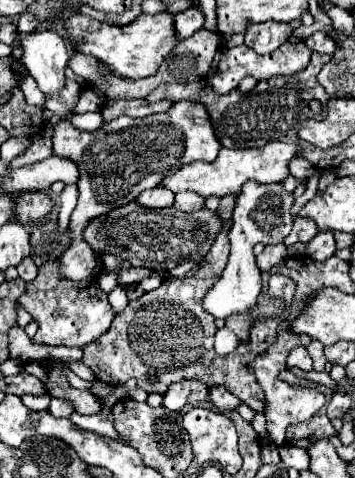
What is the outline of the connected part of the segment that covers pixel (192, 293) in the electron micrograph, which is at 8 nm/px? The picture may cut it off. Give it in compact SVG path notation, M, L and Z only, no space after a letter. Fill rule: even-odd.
M227 195L219 203L219 219L223 223L221 233L217 235L217 241L213 243L211 251L207 253L205 261L199 263L195 269L191 269L183 277L169 277L169 281L163 281L163 285L155 291L145 293L141 299L129 301L123 313L119 313L109 331L101 335L101 339L89 343L83 347L83 363L95 373L95 377L107 385L119 385L127 379L137 379L137 385L143 387L145 393L159 393L163 395L171 383L183 381L183 379L197 379L211 385L223 385L229 389L235 397L239 397L243 403L247 403L253 411L263 411L263 391L255 379L253 373L253 359L259 351L267 349L275 343L277 337L277 325L288 317L288 311L293 301L295 285L289 277L281 274L272 274L269 278L268 294L273 299L281 299L285 303L285 312L279 317L267 319L259 318L251 327L249 341L241 341L237 349L229 355L217 355L213 349L213 337L215 337L215 317L209 315L201 307L203 295L211 285L217 283L221 277L227 259L229 259L229 221L235 207L235 195ZM181 319L191 319L189 323ZM147 373L155 373L159 377L157 385L151 385L147 381Z

